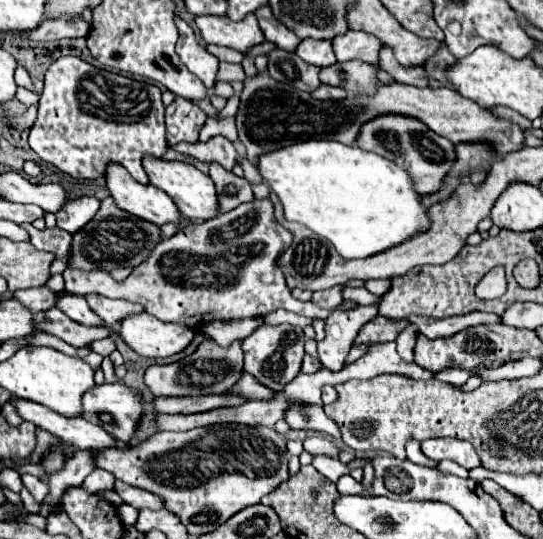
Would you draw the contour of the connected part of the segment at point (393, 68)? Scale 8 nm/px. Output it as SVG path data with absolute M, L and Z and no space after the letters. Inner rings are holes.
M384 46L380 50L380 68L384 68L396 82L426 88L428 86L428 76L424 68L404 68L392 54L392 48Z

